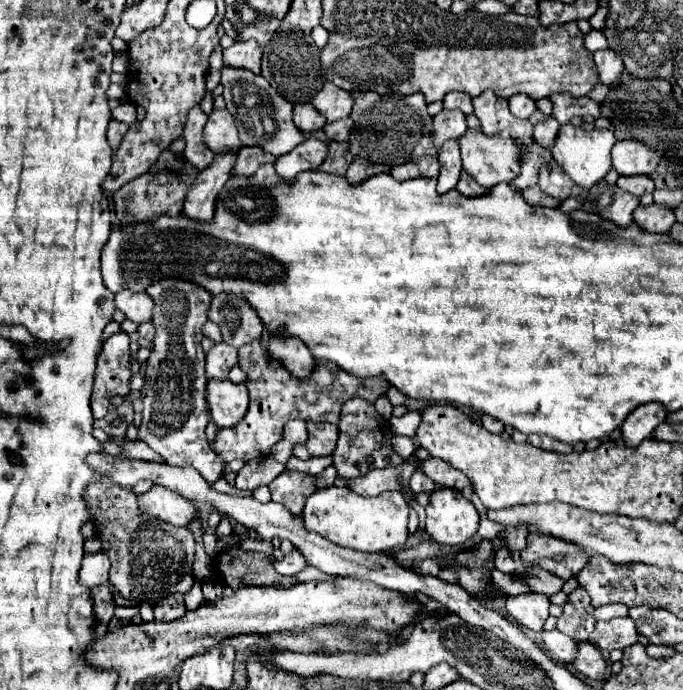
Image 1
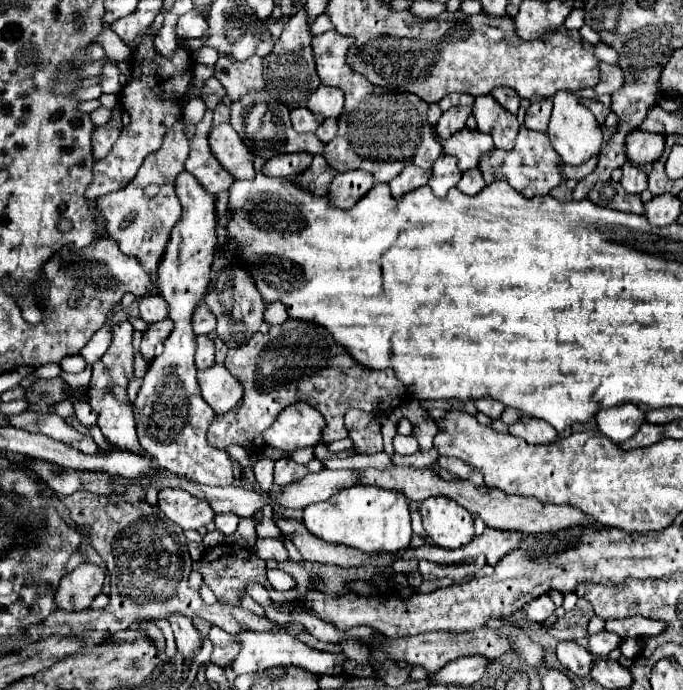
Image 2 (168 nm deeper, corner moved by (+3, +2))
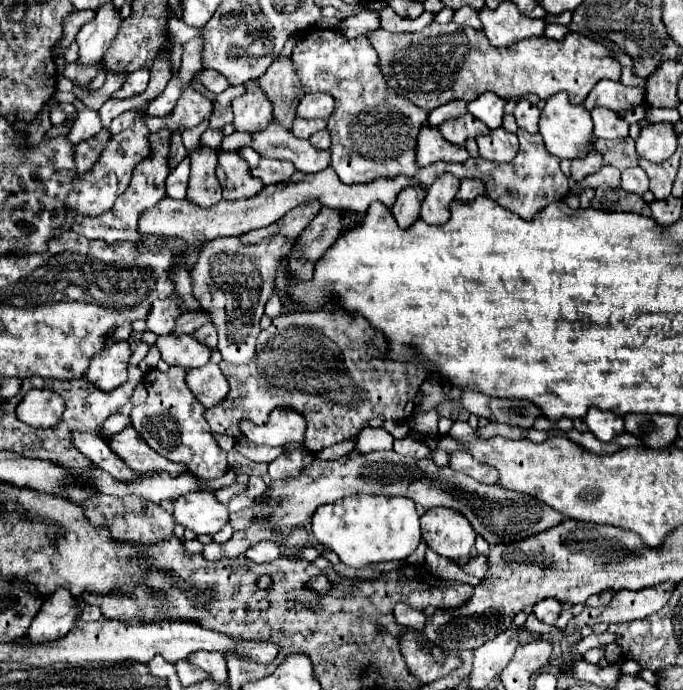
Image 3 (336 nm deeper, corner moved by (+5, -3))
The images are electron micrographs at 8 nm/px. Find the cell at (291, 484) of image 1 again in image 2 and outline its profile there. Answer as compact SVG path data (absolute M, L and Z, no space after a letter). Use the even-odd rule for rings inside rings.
M279 459L275 461L275 485L277 487L285 487L285 485L291 485L293 481L299 481L307 475L307 465L299 465L295 463L293 459Z

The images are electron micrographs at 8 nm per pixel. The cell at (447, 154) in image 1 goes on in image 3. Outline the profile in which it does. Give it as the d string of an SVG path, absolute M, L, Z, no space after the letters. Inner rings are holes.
M451 172L439 174L439 178L427 188L421 202L421 218L427 224L445 224L449 220L449 204L459 190L459 178Z

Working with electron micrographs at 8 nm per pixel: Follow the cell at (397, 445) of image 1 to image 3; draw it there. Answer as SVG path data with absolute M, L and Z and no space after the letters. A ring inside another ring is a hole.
M407 436L401 440L395 440L393 450L401 456L411 456L411 458L425 458L431 454L431 448L427 448L423 442L419 442L415 436Z

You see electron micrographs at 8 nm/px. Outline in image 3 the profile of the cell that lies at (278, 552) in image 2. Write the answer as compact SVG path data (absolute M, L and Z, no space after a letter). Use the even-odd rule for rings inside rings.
M259 542L247 548L247 558L253 562L273 562L281 556L281 550L275 542Z

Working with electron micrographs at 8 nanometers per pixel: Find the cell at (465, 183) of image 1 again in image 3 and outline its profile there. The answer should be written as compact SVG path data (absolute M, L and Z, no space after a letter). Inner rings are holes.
M461 178L461 186L459 186L459 194L457 194L459 200L467 202L467 200L473 200L481 194L485 194L483 182L479 182L477 178Z

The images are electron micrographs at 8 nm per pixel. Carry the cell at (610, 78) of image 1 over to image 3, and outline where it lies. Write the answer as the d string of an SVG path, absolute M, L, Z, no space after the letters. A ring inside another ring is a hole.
M599 80L583 104L587 110L591 110L593 106L605 106L611 110L631 110L641 106L643 100L645 90L639 86L625 86L621 82Z

